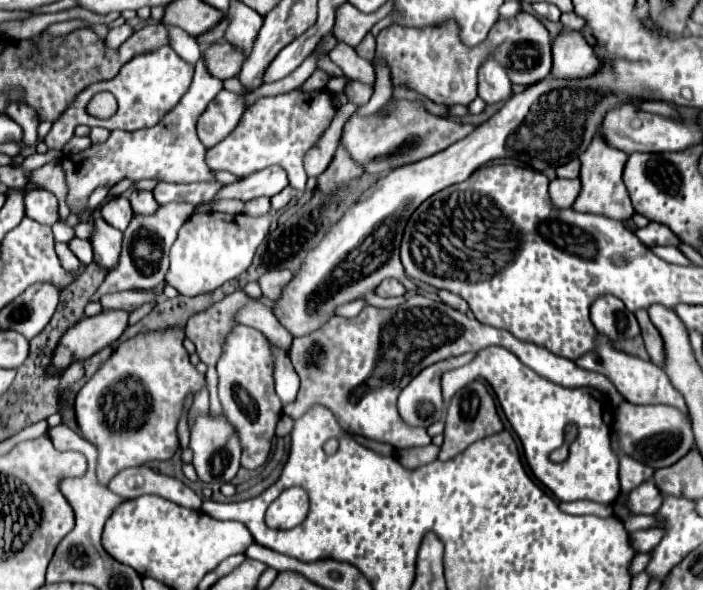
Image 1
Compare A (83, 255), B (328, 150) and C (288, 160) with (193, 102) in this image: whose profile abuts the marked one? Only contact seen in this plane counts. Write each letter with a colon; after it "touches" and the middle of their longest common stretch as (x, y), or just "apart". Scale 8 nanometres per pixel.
A: apart
B: apart
C: touches (206, 161)

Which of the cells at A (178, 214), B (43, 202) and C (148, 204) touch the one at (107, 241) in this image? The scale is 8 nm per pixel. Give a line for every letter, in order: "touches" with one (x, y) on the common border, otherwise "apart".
A: touches (119, 254)
B: apart
C: apart

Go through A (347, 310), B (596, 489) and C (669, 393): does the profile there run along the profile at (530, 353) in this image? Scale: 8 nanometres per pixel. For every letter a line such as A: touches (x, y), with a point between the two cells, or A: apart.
A: touches (350, 318)
B: touches (543, 375)
C: touches (603, 375)

